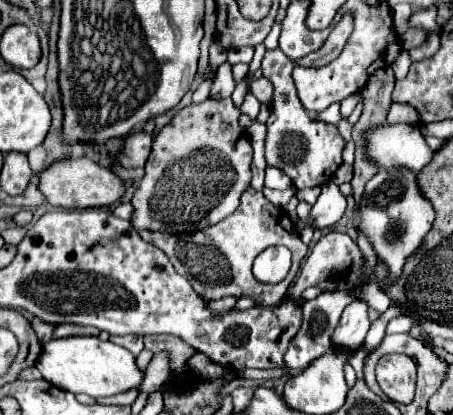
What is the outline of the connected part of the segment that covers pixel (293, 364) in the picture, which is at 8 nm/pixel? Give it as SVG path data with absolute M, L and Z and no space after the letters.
M335 290L335 292L323 292L319 294L315 300L307 300L303 302L303 326L299 330L299 334L291 340L289 344L289 350L285 354L285 364L289 370L293 370L293 374L305 370L313 360L317 360L319 356L323 356L325 352L331 350L331 334L345 310L345 306L349 302L355 300L355 294L351 292L341 292L341 290Z

